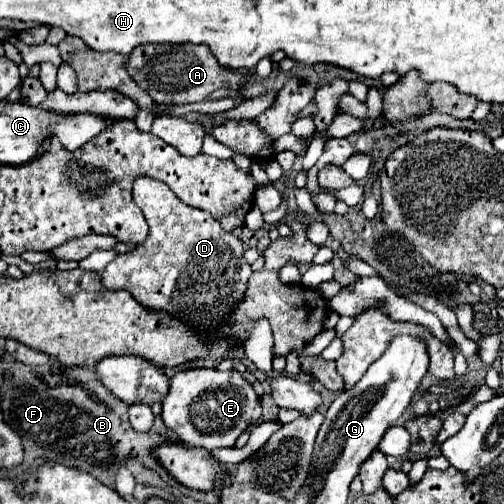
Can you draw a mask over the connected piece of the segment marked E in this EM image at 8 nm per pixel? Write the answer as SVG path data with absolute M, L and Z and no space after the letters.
M190 368L178 372L170 382L170 392L162 402L162 420L188 446L232 448L236 438L262 416L260 400L250 382L238 370L220 372L216 368Z

